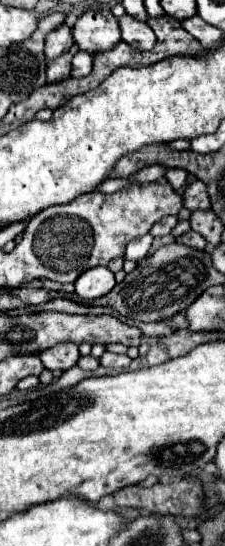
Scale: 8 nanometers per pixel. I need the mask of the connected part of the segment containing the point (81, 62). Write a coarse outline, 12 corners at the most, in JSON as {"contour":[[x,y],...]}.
{"contour":[[79,50],[71,60],[73,78],[89,76],[93,56]]}

